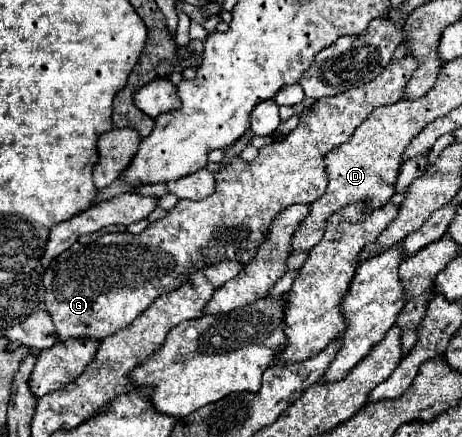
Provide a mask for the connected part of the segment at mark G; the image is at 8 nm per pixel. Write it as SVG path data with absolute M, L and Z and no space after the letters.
M405 56L385 66L381 76L369 82L367 86L347 90L343 94L337 94L335 98L323 98L315 102L309 112L299 116L299 126L287 138L283 138L281 142L277 140L271 146L263 146L259 150L259 156L251 164L237 158L235 162L215 172L217 188L211 196L199 202L179 200L177 206L171 212L167 212L163 220L149 224L149 228L139 236L131 232L103 234L99 240L87 246L77 242L67 252L59 254L43 272L45 304L57 328L59 340L107 338L117 330L129 326L153 302L153 298L177 290L189 278L191 272L203 270L205 266L213 266L223 260L237 260L249 264L257 254L259 246L267 240L271 222L281 210L285 210L289 204L311 204L325 192L329 184L325 174L325 156L339 144L347 142L353 136L355 128L373 112L373 108L401 100L403 88L417 66L419 66L417 58Z

